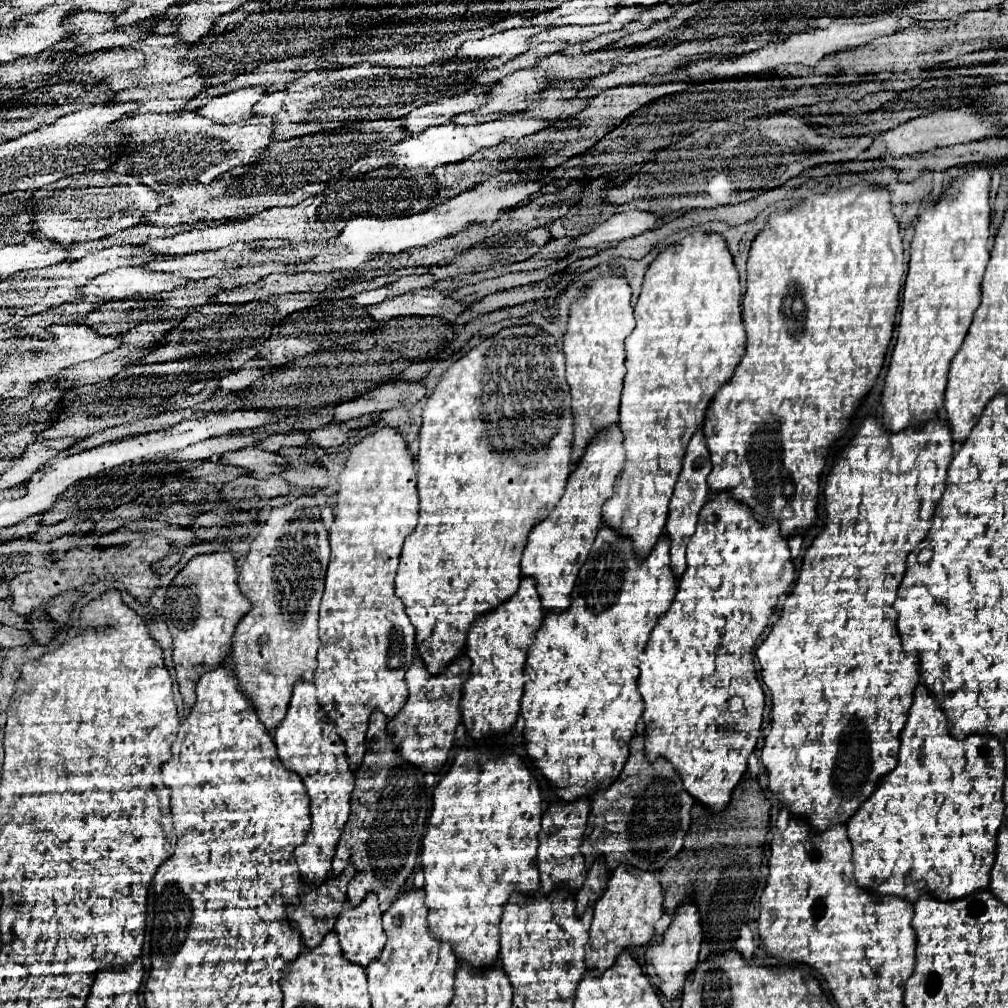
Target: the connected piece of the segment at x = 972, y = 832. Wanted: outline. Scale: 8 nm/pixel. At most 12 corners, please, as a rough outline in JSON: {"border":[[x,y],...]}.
{"border":[[919,685],[897,767],[847,823],[857,885],[989,887],[1005,751]]}

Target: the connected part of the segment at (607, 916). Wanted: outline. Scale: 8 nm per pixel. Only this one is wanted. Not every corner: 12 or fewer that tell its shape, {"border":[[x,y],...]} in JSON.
{"border":[[619,865],[595,903],[587,969],[655,937],[653,871]]}

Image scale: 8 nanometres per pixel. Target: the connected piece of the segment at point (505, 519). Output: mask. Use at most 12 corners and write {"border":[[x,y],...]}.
{"border":[[509,327],[425,403],[395,593],[431,675],[563,497],[565,357]]}

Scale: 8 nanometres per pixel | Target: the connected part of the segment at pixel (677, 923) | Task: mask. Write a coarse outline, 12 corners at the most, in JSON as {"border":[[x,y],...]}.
{"border":[[683,903],[645,947],[651,985],[675,1001],[697,965],[699,911]]}

